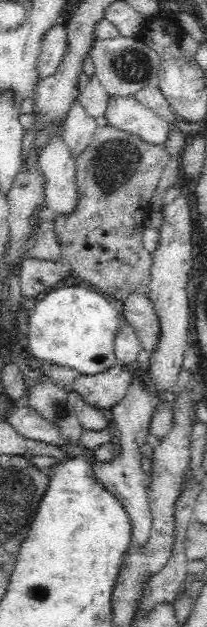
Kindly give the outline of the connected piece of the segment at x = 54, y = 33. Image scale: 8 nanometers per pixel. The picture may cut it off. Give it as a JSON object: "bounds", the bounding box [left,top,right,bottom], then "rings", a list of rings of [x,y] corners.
{"bounds":[38,25,69,80],"rings":[[[55,25],[47,36],[44,38],[41,49],[41,54],[39,54],[39,64],[38,71],[40,80],[48,79],[52,77],[59,67],[64,63],[64,57],[69,52],[69,35],[67,29],[64,25]]]}

